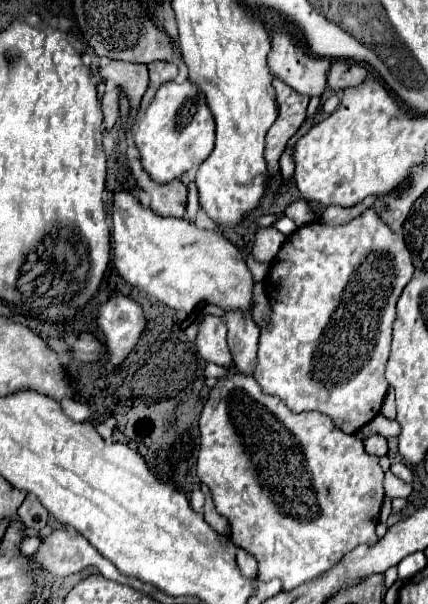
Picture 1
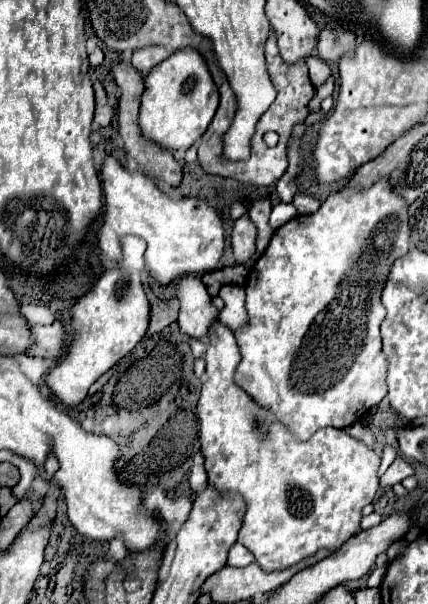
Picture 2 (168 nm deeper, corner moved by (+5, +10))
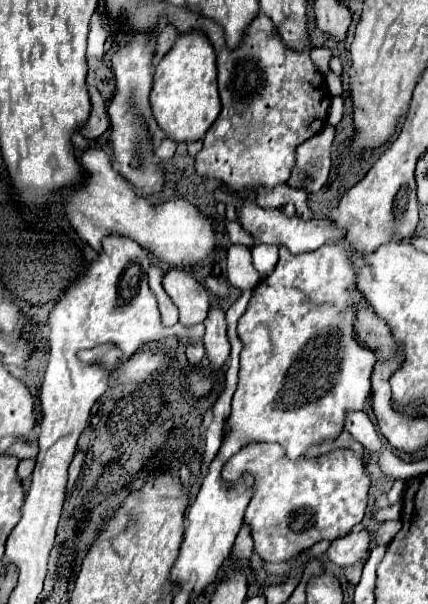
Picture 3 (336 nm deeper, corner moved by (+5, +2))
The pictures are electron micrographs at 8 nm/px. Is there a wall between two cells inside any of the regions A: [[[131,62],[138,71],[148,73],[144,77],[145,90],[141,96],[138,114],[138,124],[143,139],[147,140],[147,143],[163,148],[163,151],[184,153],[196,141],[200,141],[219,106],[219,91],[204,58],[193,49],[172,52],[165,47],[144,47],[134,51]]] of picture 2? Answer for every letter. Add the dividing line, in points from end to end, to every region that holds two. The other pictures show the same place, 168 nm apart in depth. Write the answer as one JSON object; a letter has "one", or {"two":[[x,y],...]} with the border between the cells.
{"A":{"two":[[173,52],[160,62],[148,73]]}}

